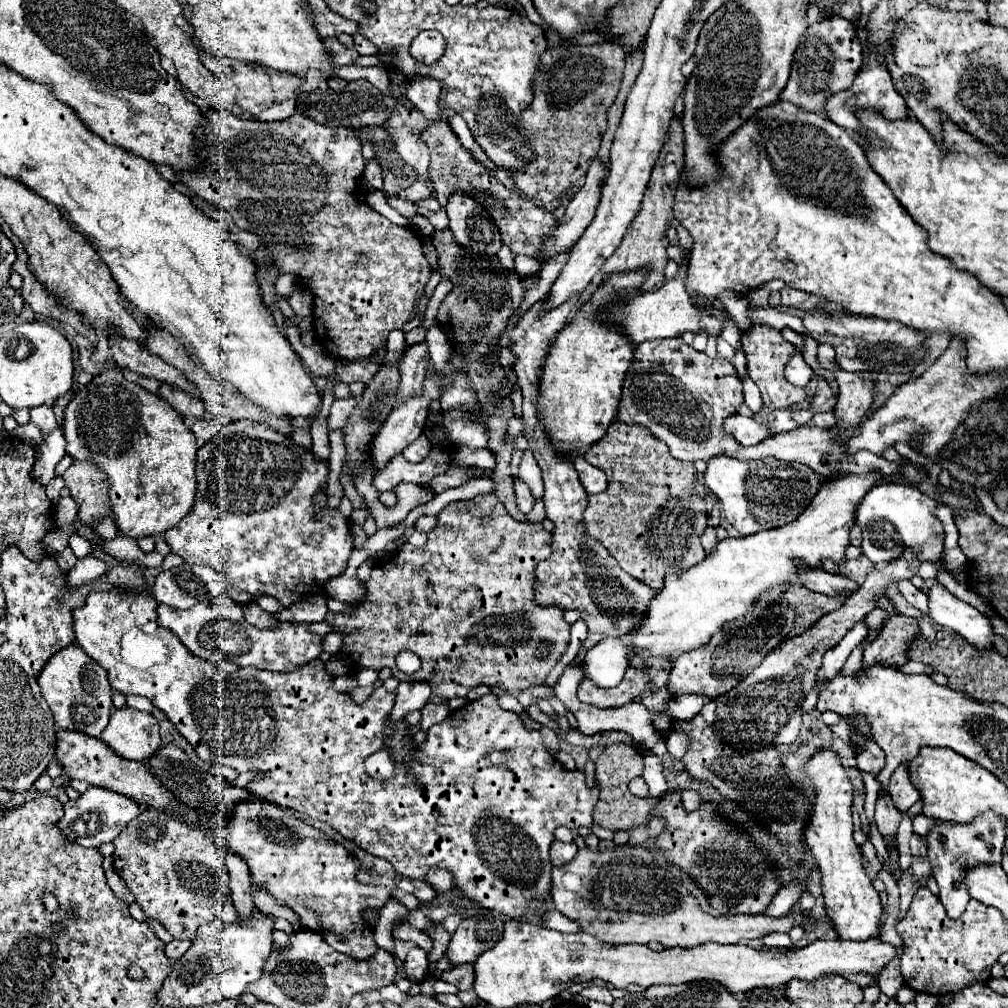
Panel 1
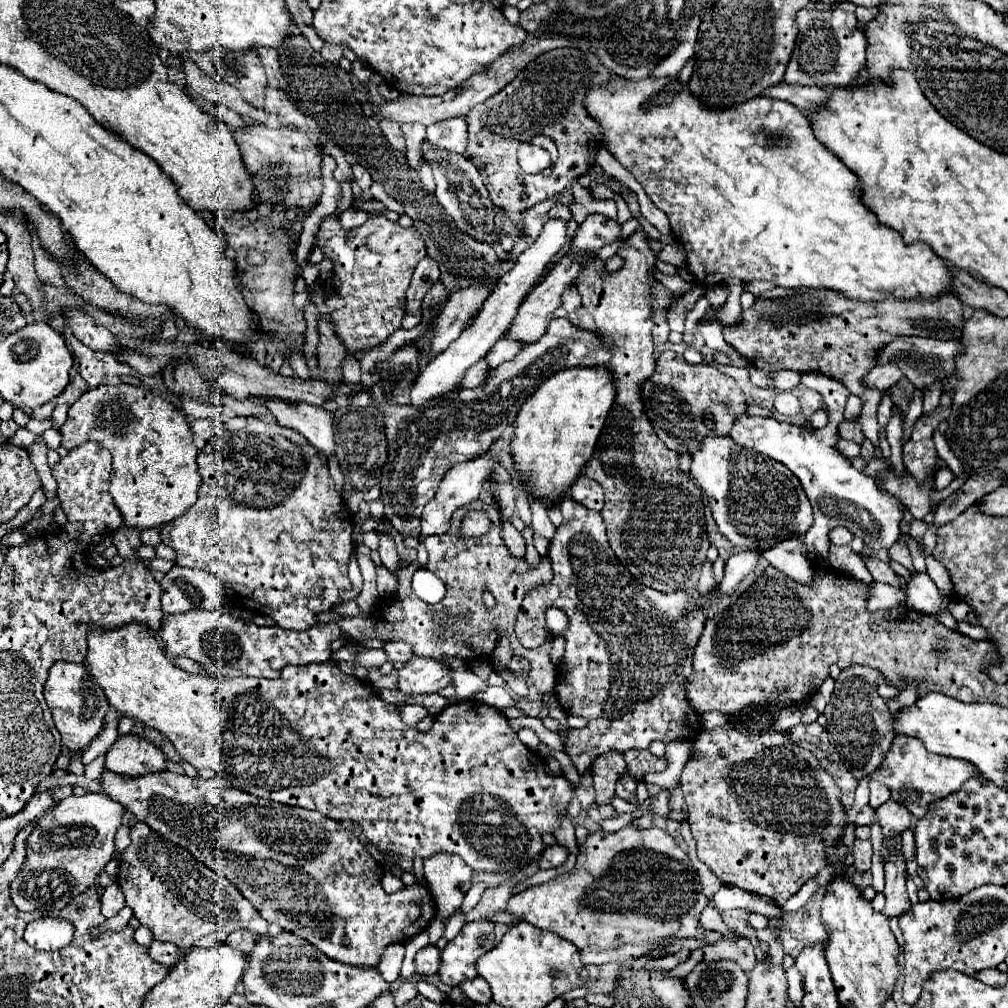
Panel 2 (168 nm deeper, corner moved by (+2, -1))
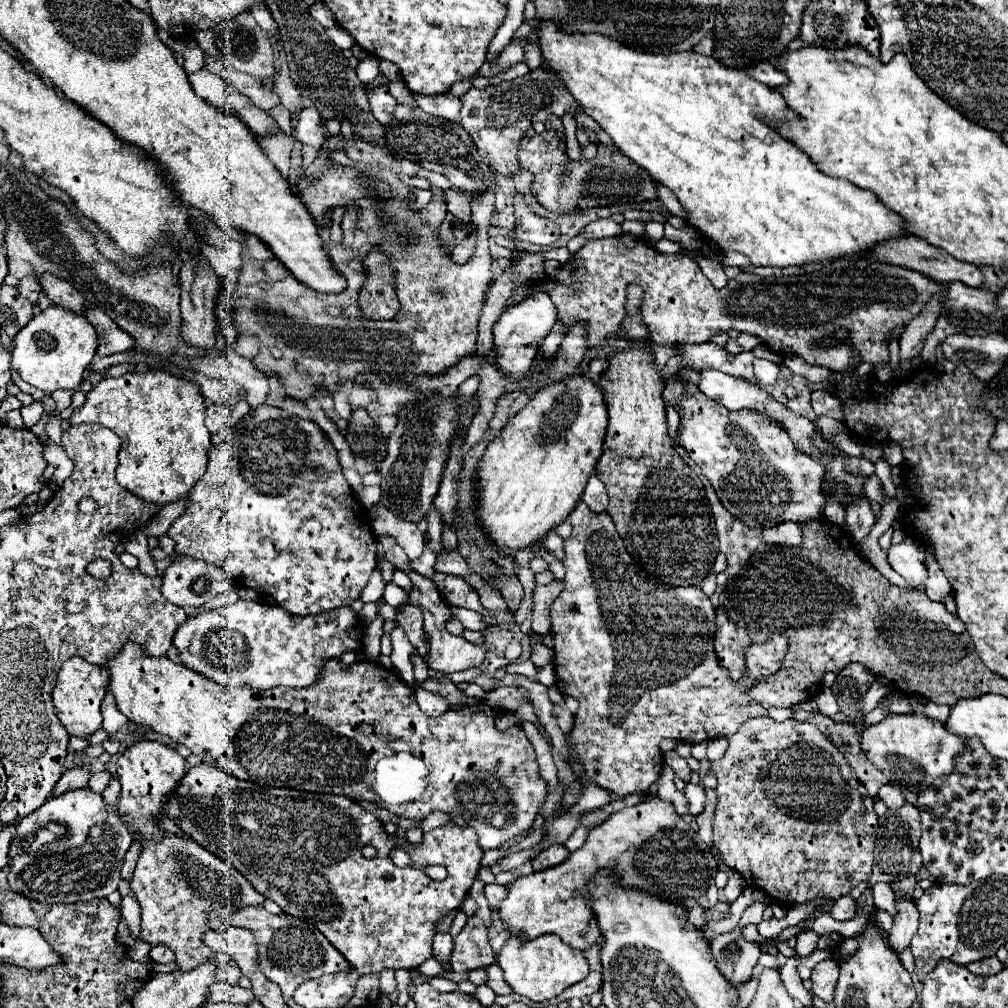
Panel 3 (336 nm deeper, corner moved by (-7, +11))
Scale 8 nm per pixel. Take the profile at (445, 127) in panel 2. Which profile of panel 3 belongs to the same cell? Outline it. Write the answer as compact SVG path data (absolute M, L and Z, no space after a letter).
M415 94L417 106L431 114L431 116L439 116L439 118L447 118L451 122L459 122L459 98L453 98L449 94L437 94L437 96L421 96Z

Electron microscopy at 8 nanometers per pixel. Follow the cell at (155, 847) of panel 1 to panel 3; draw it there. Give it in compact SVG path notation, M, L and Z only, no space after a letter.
M165 832L159 844L143 844L137 860L131 890L141 904L141 938L153 944L167 944L177 954L179 970L191 970L203 960L215 960L219 964L217 980L239 984L239 966L227 954L213 954L203 944L203 934L209 930L207 920L213 912L233 914L235 910L263 904L259 894L231 864L209 854L191 838L183 838L173 832Z

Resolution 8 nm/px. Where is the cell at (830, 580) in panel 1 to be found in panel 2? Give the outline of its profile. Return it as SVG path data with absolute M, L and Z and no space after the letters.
M790 536L784 542L766 548L762 556L792 580L798 580L802 584L808 584L812 580L812 560L800 536Z

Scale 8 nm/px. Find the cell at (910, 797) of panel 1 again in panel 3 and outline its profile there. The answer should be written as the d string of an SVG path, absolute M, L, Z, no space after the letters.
M905 802L903 808L899 808L895 812L887 810L887 814L879 818L877 840L875 840L875 866L873 866L871 878L865 882L865 886L869 888L877 882L897 882L901 878L917 874L923 864L921 854L919 854L919 836L921 836L919 810L913 804Z

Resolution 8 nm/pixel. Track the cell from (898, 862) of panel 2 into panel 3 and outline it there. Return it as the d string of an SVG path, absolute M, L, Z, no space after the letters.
M897 898L895 900L895 916L893 916L893 928L889 934L889 944L895 952L901 952L909 946L913 934L917 932L919 924L919 912L915 908L915 900L911 898Z

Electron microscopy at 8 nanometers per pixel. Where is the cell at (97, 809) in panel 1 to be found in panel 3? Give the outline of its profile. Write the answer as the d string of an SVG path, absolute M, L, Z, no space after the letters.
M91 788L71 790L61 796L49 798L39 810L31 812L31 816L25 816L19 822L17 834L9 850L11 872L7 880L11 890L43 904L57 904L57 902L75 904L81 900L107 898L111 892L117 890L123 856L129 850L131 842L133 838L129 834L127 824L123 824L123 820L119 820L119 814L105 804L101 794L93 792Z

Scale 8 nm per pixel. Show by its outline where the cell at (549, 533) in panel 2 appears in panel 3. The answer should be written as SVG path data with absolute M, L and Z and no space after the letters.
M553 530L553 532L549 532L547 534L547 538L545 538L545 542L543 542L559 560L563 558L563 538Z

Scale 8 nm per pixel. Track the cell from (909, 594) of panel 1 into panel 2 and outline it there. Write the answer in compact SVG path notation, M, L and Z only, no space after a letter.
M862 556L862 560L864 560L868 572L872 574L872 578L874 578L876 582L886 582L886 584L892 584L892 586L900 588L898 582L896 582L896 574L894 574L894 570L892 570L886 562L882 562L882 560L874 558L874 556L868 556L868 558Z

